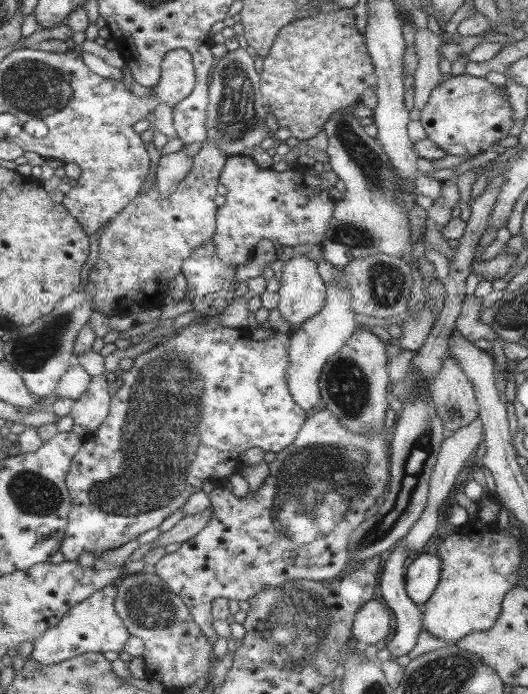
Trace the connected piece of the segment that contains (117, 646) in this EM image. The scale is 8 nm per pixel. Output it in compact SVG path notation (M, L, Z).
M117 583L101 588L83 603L76 604L64 616L56 627L50 628L37 639L30 658L38 661L38 666L58 664L60 661L86 652L116 652L121 653L127 647L131 634L122 618L115 610L115 599L118 596Z

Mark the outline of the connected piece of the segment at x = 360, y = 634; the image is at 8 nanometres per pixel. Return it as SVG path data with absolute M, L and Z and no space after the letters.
M370 600L355 615L355 622L352 628L352 638L364 646L376 645L384 641L390 634L390 612L388 608Z

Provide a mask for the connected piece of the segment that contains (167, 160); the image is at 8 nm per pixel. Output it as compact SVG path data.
M184 148L170 155L162 155L155 179L160 196L170 196L192 168L193 157L188 156Z

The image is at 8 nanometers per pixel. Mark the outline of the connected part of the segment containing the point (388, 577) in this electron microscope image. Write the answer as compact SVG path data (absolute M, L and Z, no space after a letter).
M404 544L397 545L396 548L392 549L387 564L384 566L382 580L380 580L382 597L386 601L388 608L394 613L394 618L396 618L396 634L387 643L387 649L393 658L408 655L412 651L412 648L416 646L419 635L423 630L421 626L423 621L423 606L415 604L408 597L407 591L405 590L405 570L411 560L409 556L411 555L408 554L408 550L406 550Z

